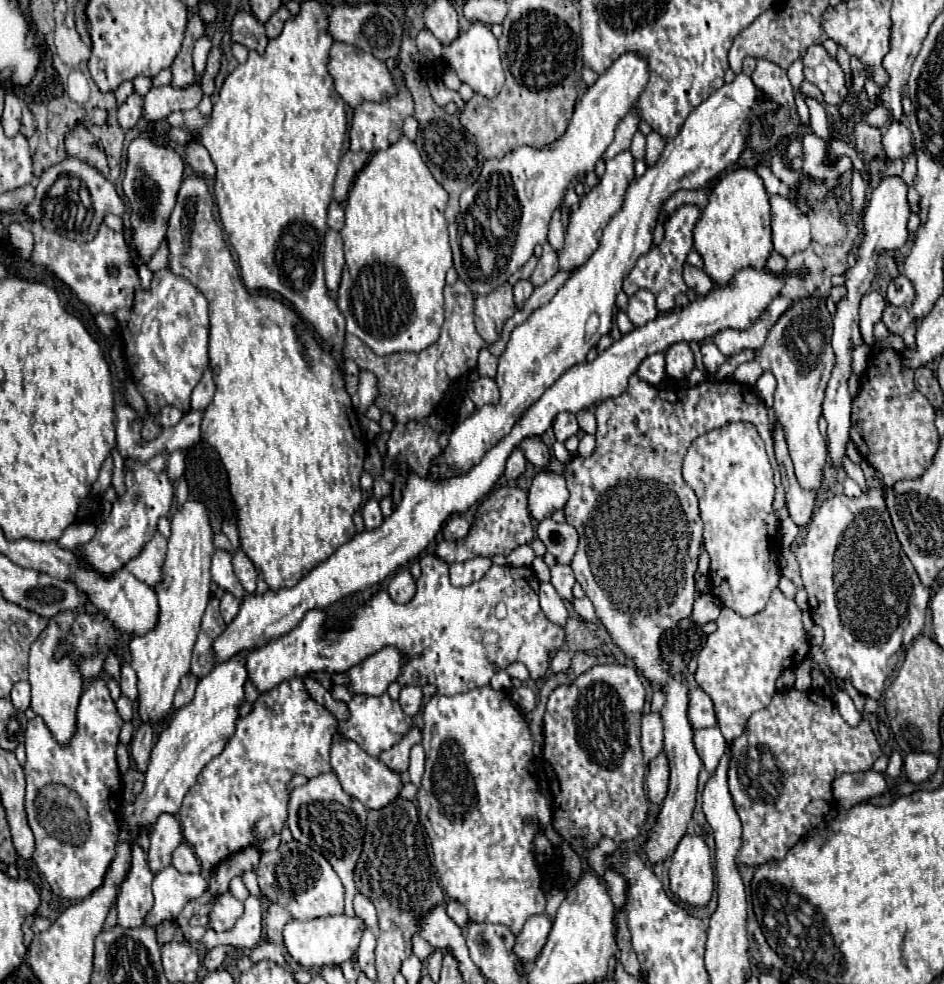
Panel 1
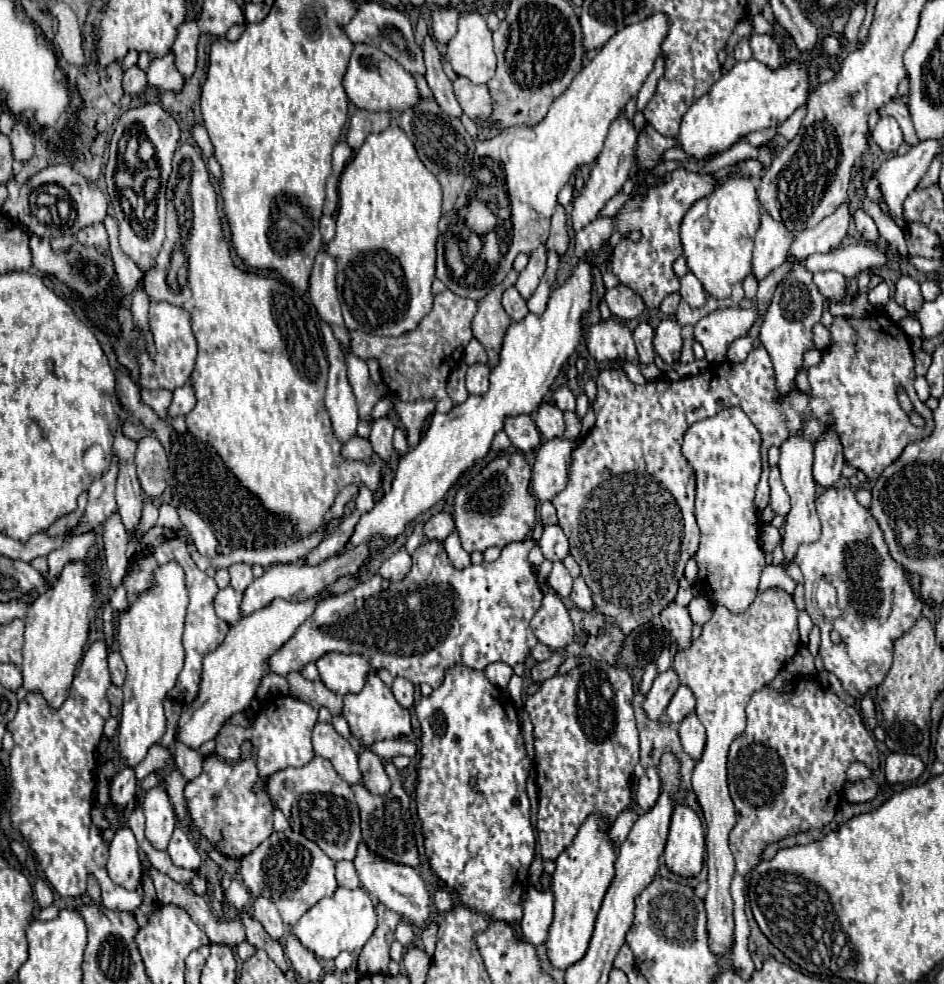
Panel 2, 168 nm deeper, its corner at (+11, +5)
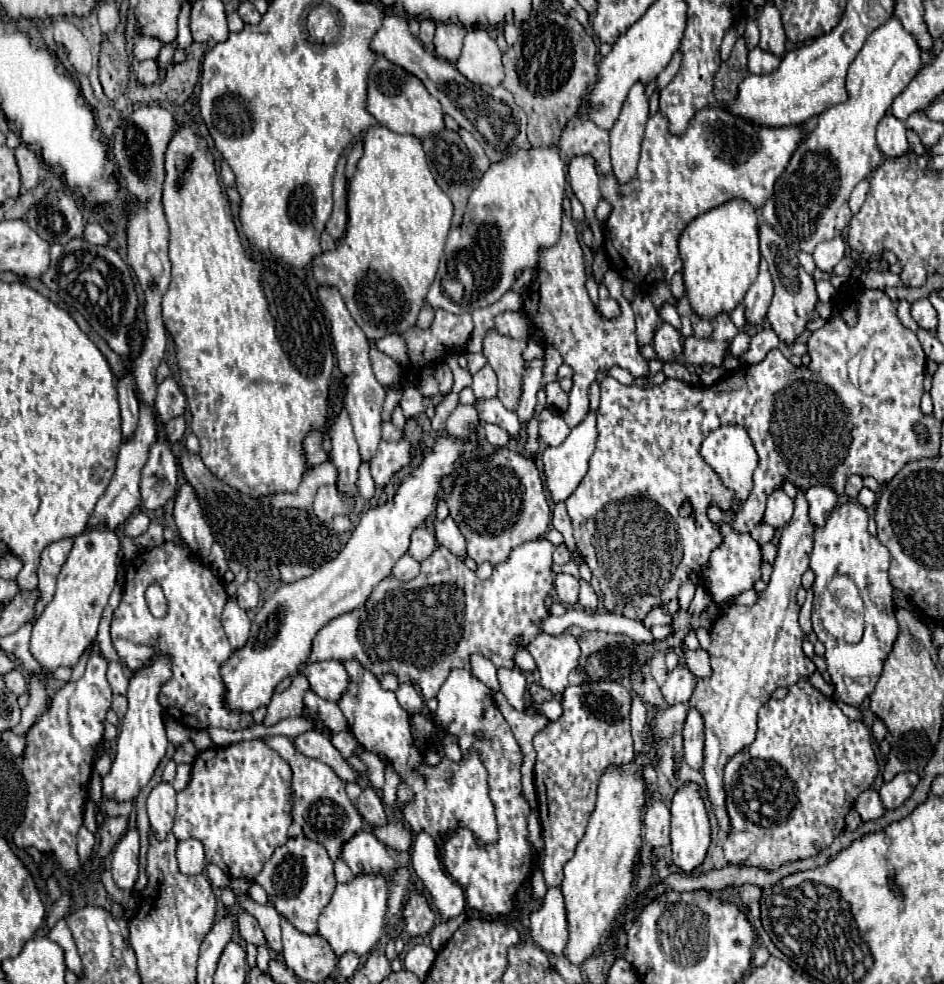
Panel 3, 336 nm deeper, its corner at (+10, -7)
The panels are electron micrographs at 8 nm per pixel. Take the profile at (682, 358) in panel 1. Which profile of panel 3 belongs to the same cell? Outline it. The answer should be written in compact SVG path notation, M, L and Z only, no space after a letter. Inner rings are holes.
M663 322L663 326L659 326L657 332L655 332L653 348L655 348L657 356L659 356L663 362L669 362L669 360L675 362L675 360L679 360L679 356L681 356L681 352L683 352L679 330L675 330L671 324Z

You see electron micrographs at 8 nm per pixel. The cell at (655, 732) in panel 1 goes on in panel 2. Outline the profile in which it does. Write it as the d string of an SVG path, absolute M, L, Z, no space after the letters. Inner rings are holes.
M672 668L658 674L652 690L648 692L648 696L644 700L644 714L650 720L658 722L660 716L666 712L666 706L668 706L670 698L674 696L674 692L678 690L678 686L680 686L680 680L676 678L676 672Z

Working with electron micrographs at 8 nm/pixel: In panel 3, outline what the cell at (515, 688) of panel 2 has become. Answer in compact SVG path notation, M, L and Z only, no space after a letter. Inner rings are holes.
M555 698L542 704L534 703L530 708L534 711L544 711L544 714L550 721L556 721L563 713L560 701Z

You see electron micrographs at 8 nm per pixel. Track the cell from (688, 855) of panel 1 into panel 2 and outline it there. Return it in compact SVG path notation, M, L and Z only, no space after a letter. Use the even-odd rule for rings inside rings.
M676 806L664 850L666 868L682 878L700 874L704 862L704 830L698 814L688 806Z

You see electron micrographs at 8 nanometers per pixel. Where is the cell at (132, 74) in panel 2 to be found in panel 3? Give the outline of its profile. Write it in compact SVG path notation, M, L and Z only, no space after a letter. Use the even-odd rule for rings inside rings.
M143 60L139 66L137 66L137 82L139 84L153 84L157 80L157 62L155 60Z

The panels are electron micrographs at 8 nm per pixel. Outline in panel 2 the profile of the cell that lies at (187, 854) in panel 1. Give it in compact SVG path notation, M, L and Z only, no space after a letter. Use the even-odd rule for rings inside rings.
M180 828L174 830L172 834L172 840L168 844L168 854L172 858L172 864L178 866L178 868L184 868L184 870L198 870L200 868L200 854L192 842L192 838L182 832Z

